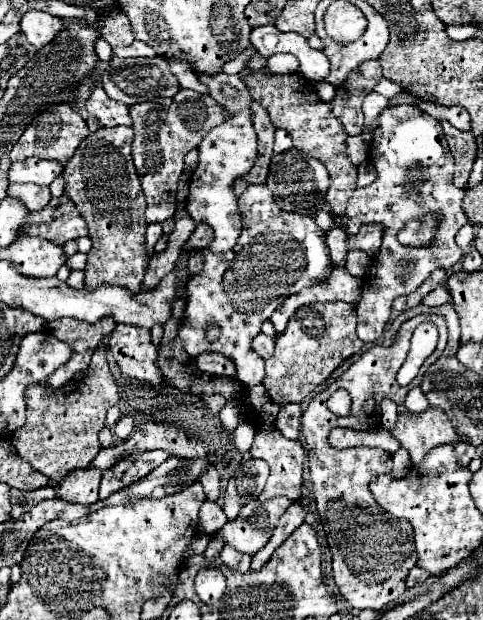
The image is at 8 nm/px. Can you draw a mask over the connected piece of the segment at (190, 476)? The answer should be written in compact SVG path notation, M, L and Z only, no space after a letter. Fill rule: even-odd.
M168 457L164 465L156 467L148 475L150 487L132 487L130 485L130 497L164 497L182 491L182 487L198 481L200 473L206 469L208 461L190 461L190 459L178 459L178 457ZM158 479L164 481L164 487L158 487ZM156 483L156 487L152 487Z

